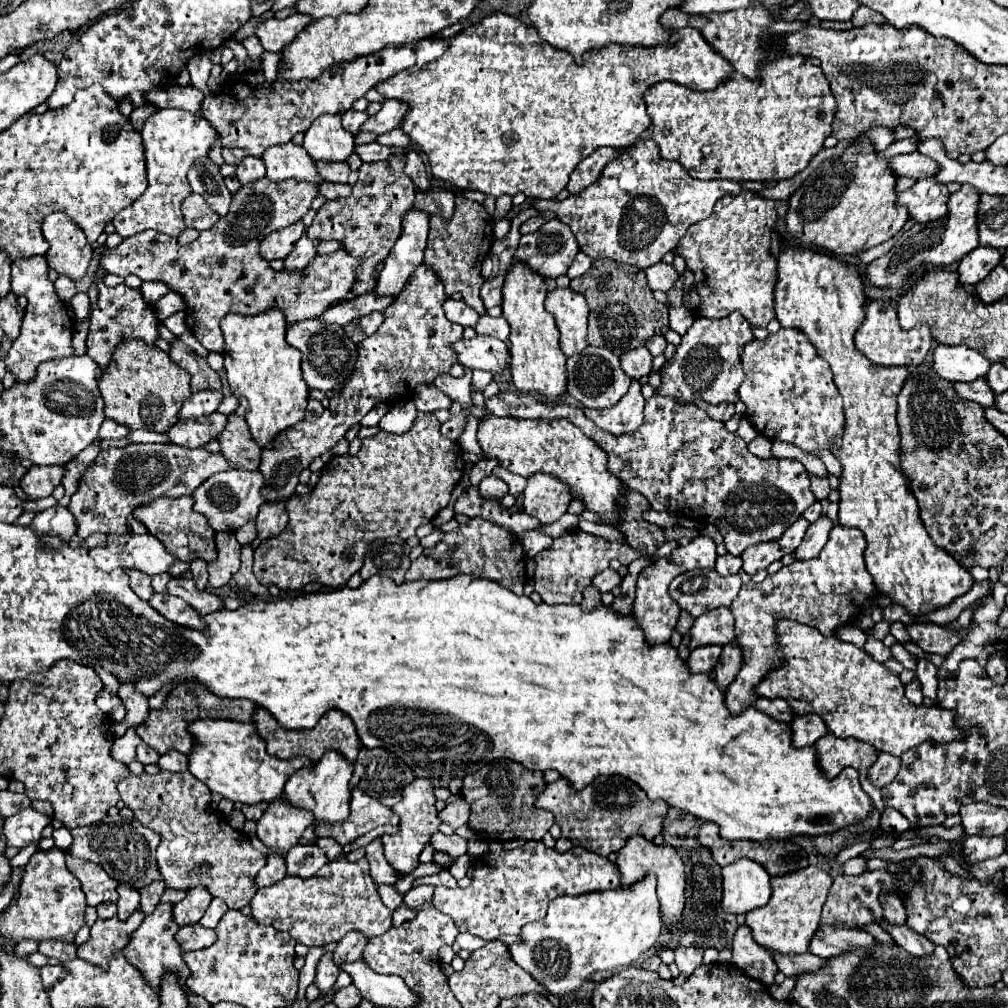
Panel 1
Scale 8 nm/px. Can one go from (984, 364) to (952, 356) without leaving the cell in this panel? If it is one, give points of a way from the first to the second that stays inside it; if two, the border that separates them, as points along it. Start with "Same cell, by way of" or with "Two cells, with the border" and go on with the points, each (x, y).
Same cell, by way of (977, 366)

